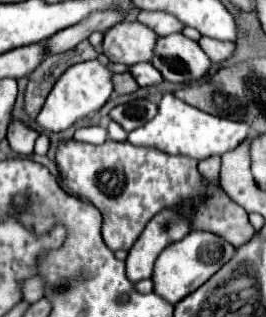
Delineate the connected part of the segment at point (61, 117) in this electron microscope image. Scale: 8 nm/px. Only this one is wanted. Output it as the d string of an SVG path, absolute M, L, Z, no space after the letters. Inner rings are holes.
M96 59L72 65L63 73L57 81L57 85L53 87L53 91L49 93L41 113L37 115L37 123L47 131L65 131L79 117L89 115L93 111L99 111L107 103L111 93L113 93L111 73L105 71L105 65ZM77 89L87 89L87 91L77 91Z

